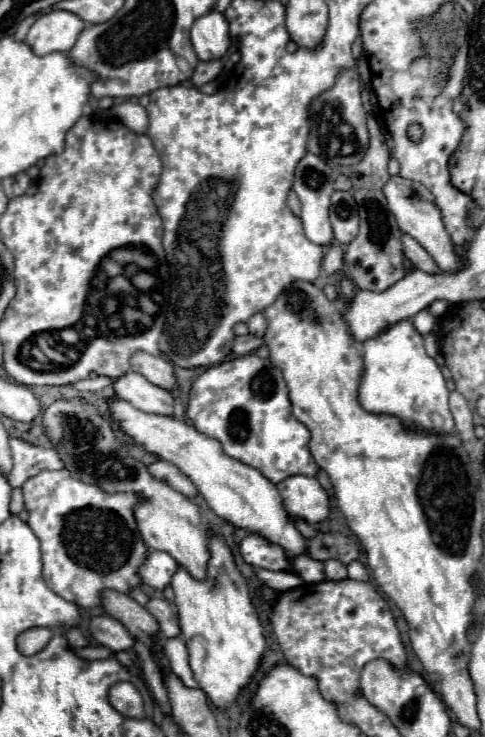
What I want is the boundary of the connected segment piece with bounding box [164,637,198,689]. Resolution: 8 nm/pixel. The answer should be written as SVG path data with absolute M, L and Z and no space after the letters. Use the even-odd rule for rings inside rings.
M172 637L164 643L164 651L166 651L166 657L170 661L170 669L172 673L190 689L196 689L198 683L194 681L192 677L192 669L188 665L188 649L186 649L186 643L182 641L182 637Z

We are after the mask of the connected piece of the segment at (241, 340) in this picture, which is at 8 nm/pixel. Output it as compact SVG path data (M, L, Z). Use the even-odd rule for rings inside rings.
M256 335L236 337L236 341L234 341L234 353L236 353L236 355L246 355L246 353L256 351L256 349L262 347L262 345L264 345L264 339L262 339L262 337L256 337Z

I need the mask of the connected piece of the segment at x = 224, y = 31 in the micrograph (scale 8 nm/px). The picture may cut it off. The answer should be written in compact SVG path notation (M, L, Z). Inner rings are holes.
M216 9L192 25L192 47L200 61L222 59L230 47L228 23Z

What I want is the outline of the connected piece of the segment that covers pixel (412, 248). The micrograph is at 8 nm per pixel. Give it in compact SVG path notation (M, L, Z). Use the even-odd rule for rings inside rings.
M402 235L402 243L404 243L406 257L414 263L416 269L426 271L430 275L438 275L440 273L440 267L434 263L434 259L414 239L410 239L410 235Z

